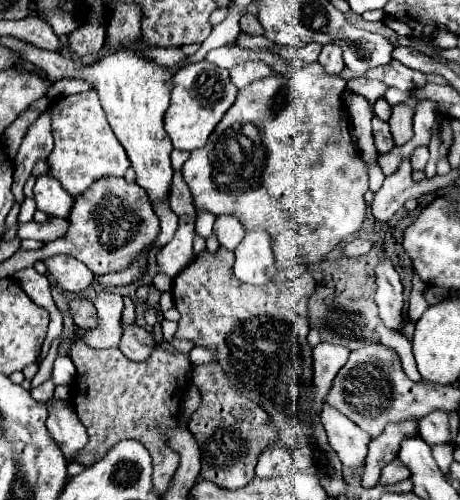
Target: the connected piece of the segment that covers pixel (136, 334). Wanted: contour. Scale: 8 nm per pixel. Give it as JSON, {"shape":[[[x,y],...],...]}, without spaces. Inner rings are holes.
{"shape":[[[122,325],[122,339],[120,339],[120,351],[130,359],[130,361],[146,361],[150,353],[154,351],[154,337],[148,335],[144,327],[134,325]]]}

